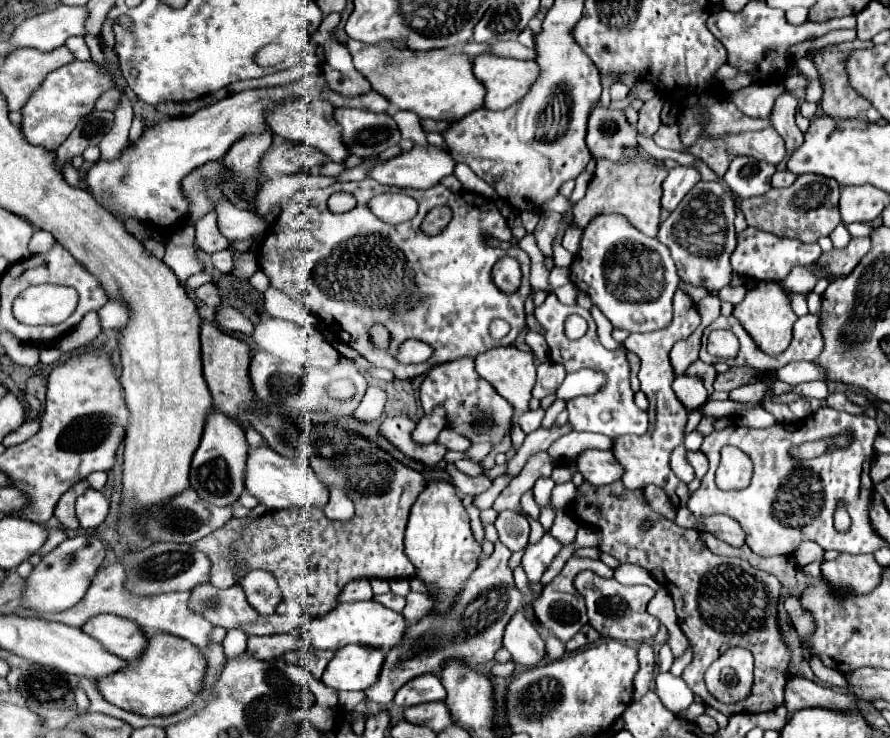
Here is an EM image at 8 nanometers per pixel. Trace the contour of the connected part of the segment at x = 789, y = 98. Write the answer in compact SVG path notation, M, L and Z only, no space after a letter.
M784 91L774 101L774 107L772 107L772 113L770 113L770 121L772 121L774 129L778 131L778 135L784 139L788 153L792 149L796 149L796 145L800 145L800 141L804 141L802 131L794 123L796 109L798 109L796 97L790 91Z

